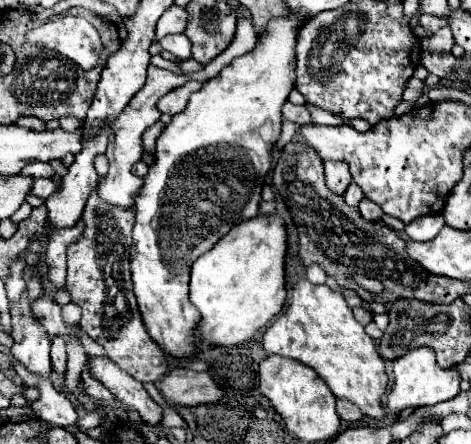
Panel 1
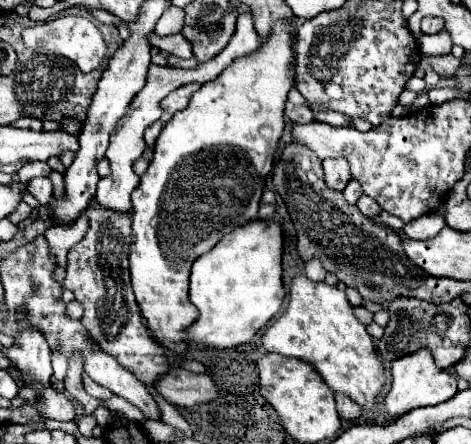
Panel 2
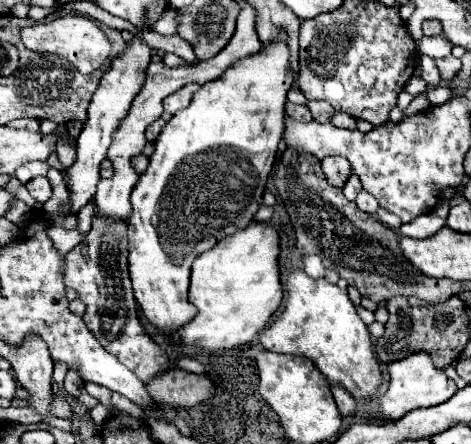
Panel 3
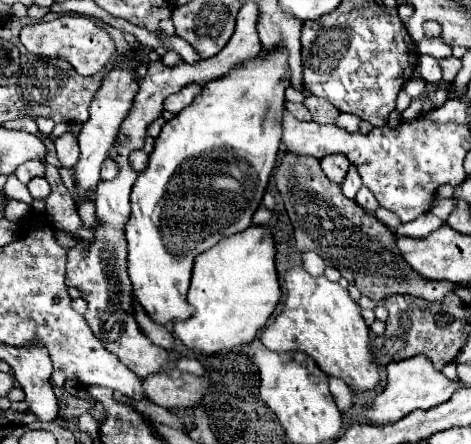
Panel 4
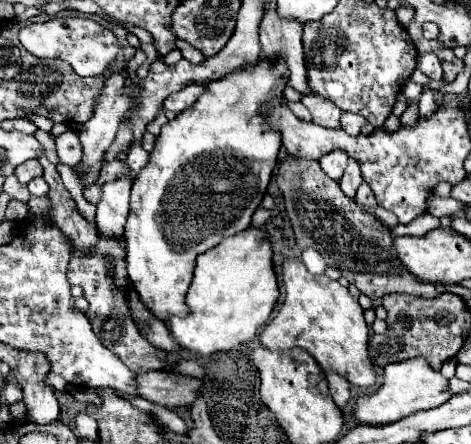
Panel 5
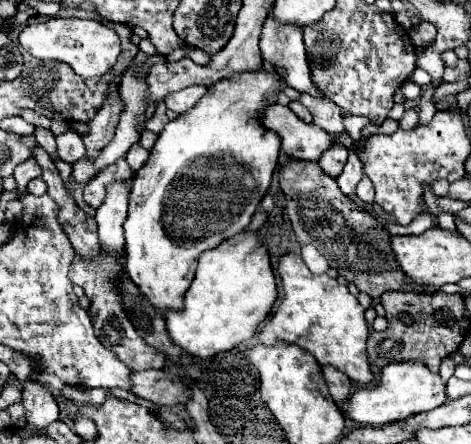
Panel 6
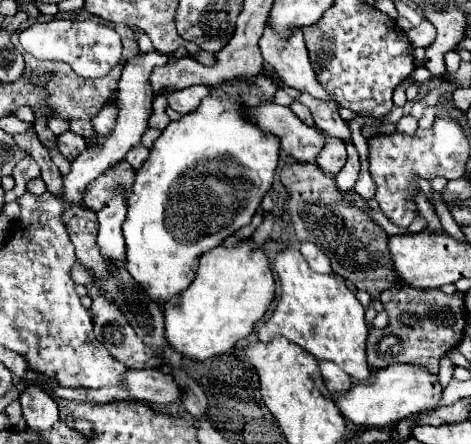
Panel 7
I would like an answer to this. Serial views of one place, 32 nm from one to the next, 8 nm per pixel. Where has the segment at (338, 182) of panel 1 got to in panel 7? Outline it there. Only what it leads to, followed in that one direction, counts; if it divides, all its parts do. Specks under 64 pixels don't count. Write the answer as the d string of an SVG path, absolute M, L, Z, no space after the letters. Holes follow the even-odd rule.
M326 134L326 143L316 160L316 164L328 172L328 174L338 174L342 166L346 164L346 146L341 139Z

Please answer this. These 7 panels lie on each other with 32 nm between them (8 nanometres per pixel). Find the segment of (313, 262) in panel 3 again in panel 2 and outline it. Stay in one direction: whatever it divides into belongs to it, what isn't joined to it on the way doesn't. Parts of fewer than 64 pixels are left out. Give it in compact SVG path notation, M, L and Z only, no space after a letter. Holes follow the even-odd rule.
M310 260L310 262L306 262L306 276L312 278L314 282L320 282L320 280L324 280L326 272L318 260Z

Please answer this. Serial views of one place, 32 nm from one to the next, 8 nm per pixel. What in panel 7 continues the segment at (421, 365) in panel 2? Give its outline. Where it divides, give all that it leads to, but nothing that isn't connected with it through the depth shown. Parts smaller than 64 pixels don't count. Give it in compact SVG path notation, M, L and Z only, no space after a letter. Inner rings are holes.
M390 364L388 368L378 370L370 382L356 384L348 394L334 398L334 402L344 418L354 424L362 428L384 428L408 418L410 414L436 408L442 398L442 390L438 376L430 374L426 368L416 364Z

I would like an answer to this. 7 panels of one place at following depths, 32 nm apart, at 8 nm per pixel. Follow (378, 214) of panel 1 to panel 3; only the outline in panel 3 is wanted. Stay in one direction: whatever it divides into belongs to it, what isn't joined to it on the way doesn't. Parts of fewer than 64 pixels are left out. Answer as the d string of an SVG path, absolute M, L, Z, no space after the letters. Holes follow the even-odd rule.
M360 192L360 196L356 198L356 204L362 212L366 214L374 214L378 210L378 204L376 204L376 198L374 196L368 196L368 192Z

